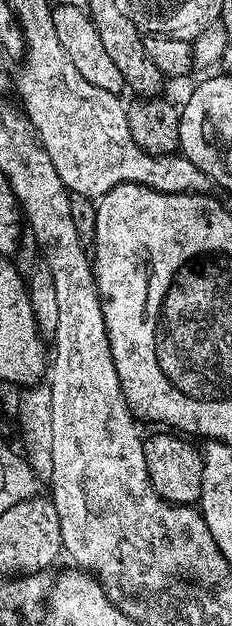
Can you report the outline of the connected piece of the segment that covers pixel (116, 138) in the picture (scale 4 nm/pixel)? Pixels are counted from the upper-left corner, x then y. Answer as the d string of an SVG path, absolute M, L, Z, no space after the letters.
M26 35L24 41L30 50L26 53L22 78L18 77L16 81L18 95L24 106L25 116L34 125L44 151L70 193L97 199L112 191L112 187L124 183L143 185L165 193L210 193L215 188L214 180L204 175L204 171L200 171L200 167L196 167L196 163L192 163L187 157L174 153L158 156L146 153L138 147L128 129L126 105L121 101L123 98L88 83L88 79L84 79L84 75L80 75L76 67L72 67L64 50L56 47L53 36Z

